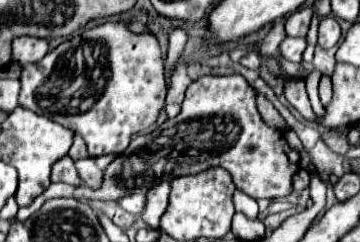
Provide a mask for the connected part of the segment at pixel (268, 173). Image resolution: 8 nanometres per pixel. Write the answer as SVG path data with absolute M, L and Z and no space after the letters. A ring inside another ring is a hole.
M204 75L196 79L182 103L180 115L164 121L158 129L138 135L130 145L106 167L102 185L92 189L88 185L52 183L28 209L20 209L16 221L26 221L36 213L44 201L52 197L74 199L102 199L118 201L138 189L150 189L158 181L170 181L180 175L198 173L222 165L238 189L260 199L276 199L292 193L292 177L300 169L300 153L290 151L284 133L268 127L256 107L256 89L242 75Z

